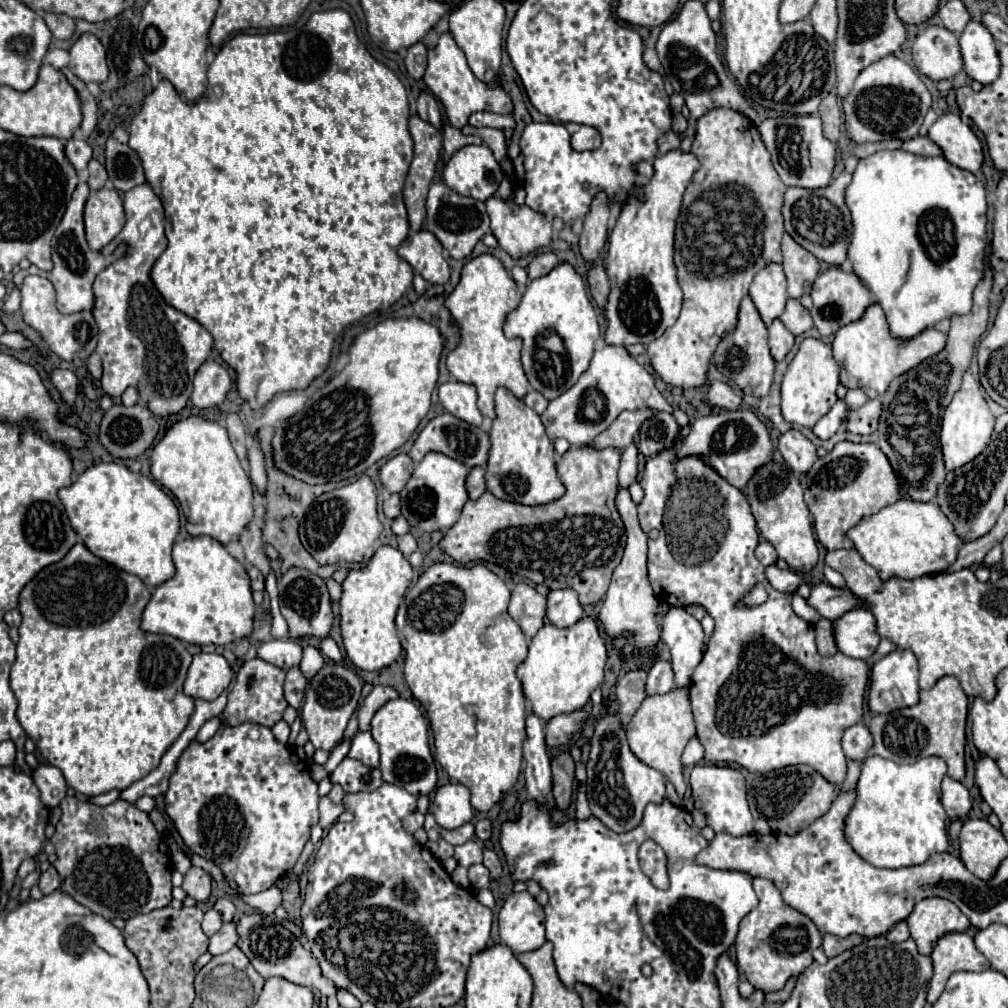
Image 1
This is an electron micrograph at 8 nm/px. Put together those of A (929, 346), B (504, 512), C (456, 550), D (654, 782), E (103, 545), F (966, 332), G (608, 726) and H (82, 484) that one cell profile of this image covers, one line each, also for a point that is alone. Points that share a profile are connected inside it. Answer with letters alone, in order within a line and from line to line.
A
B C
D G
E H
F

